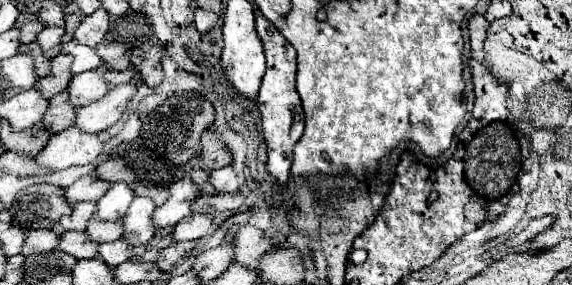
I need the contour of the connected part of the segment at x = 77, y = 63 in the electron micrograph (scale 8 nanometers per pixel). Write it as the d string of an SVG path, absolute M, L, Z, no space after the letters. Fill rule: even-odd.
M74 40L64 44L62 46L62 52L70 54L74 58L72 62L72 68L70 72L72 74L78 74L78 72L86 72L86 70L94 70L102 64L102 60L96 56L96 50L90 48L90 46L82 46L82 44L76 44Z

